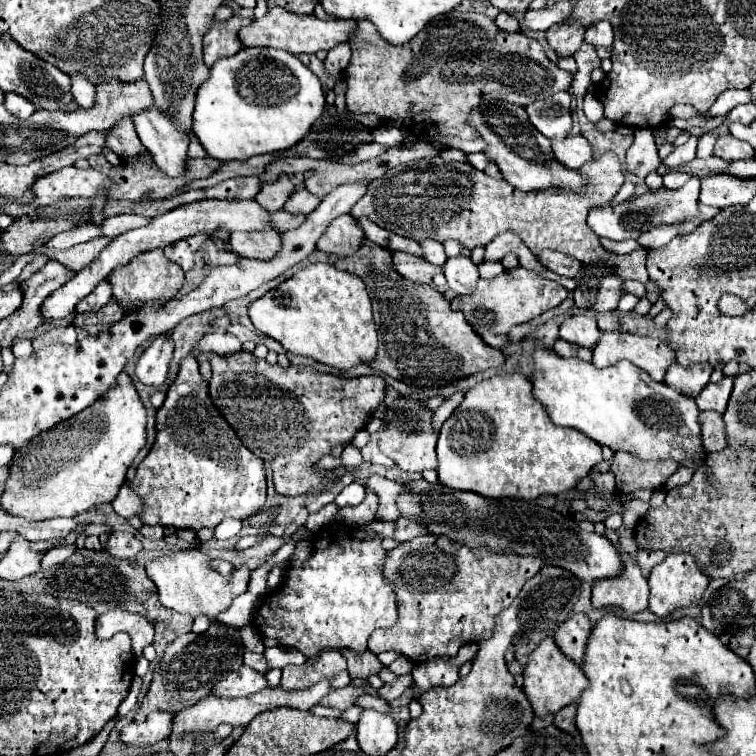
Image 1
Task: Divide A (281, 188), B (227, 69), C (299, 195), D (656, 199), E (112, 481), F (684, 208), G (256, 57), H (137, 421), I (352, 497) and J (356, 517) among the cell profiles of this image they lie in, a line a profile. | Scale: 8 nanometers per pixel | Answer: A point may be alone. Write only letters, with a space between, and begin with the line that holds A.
A
B G
C
D F
E H
I
J

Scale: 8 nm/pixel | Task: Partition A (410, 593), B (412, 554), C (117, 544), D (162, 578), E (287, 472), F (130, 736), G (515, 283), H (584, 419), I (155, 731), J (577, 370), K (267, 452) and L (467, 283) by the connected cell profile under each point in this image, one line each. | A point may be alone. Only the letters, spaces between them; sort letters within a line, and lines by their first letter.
A B
C
D
E K
F I
G
H J
L

